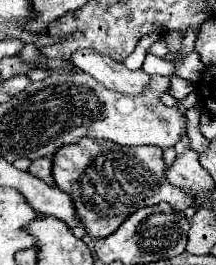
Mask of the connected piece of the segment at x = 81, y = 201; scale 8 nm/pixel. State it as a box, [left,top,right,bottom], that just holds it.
[53,139,195,239]

